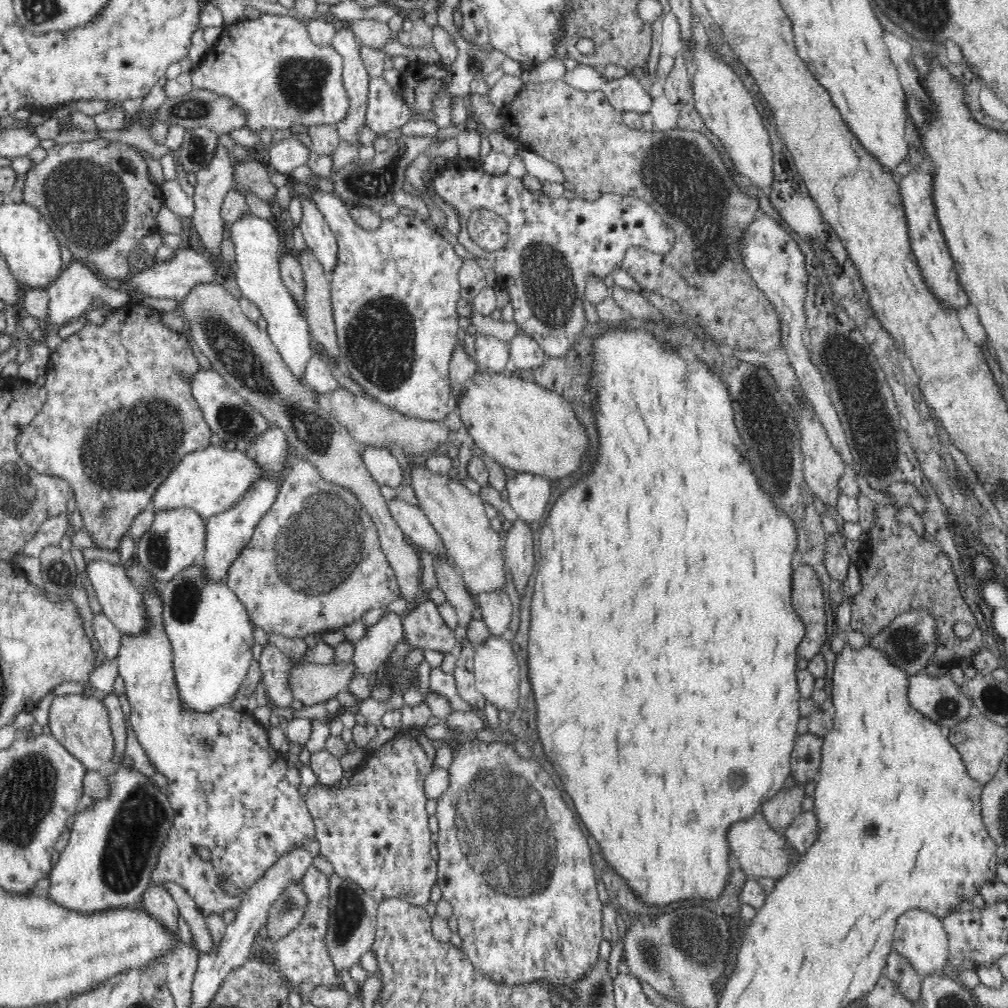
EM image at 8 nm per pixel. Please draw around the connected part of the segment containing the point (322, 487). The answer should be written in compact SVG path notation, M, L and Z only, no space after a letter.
M298 459L286 472L272 508L256 524L251 540L232 561L227 585L266 633L304 638L360 621L363 612L388 606L400 597L396 573L384 554L376 524L360 500L339 484L327 483L312 462Z

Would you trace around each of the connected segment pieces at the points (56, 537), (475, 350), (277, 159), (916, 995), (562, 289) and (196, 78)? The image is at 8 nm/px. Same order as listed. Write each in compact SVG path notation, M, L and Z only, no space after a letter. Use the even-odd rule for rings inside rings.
M71 508L44 521L37 528L35 535L26 542L21 552L25 555L39 558L41 551L46 546L60 544L60 540L66 536L66 531L68 530L69 512L71 512Z
M476 334L468 344L479 371L506 373L509 370L508 344L496 336Z
M295 135L271 147L268 165L272 170L289 176L295 168L307 163L311 151Z
M892 950L886 959L884 974L896 985L896 988L908 999L917 1001L921 996L922 976L907 958Z
M458 156L448 158L446 165L438 172L436 180L432 182L434 192L443 200L451 204L458 212L462 229L458 234L458 243L470 256L484 259L496 258L504 254L504 250L498 252L486 251L478 247L468 233L468 218L471 212L478 209L488 209L499 214L508 222L508 234L510 238L516 238L516 244L524 248L518 248L518 258L514 258L514 290L510 288L508 294L512 298L514 306L514 318L517 327L530 335L540 345L548 358L560 357L568 354L570 346L578 340L580 332L584 330L587 320L584 312L586 300L586 277L592 275L596 280L604 284L604 280L616 280L620 272L624 272L625 252L631 246L640 247L653 252L654 255L668 255L675 246L675 233L671 224L666 224L664 217L655 211L641 197L624 196L618 192L605 192L594 200L574 198L553 199L543 192L531 193L521 179L512 178L507 172L500 176L488 174L480 162L470 161L465 164Z
M260 14L256 19L224 26L207 59L190 72L194 89L211 90L227 96L239 110L246 112L246 126L254 132L266 128L289 129L294 124L312 127L336 124L348 110L348 97L343 85L343 58L331 45L318 45L309 37L307 21L290 16Z

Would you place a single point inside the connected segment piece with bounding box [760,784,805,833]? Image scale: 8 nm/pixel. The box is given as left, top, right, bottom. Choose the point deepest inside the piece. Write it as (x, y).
(779, 811)

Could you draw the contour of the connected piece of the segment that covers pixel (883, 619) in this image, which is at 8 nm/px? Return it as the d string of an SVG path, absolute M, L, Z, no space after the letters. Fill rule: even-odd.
M885 488L895 503L875 505L876 522L868 524L868 536L864 536L862 546L856 552L856 568L860 571L860 592L852 595L852 627L860 627L865 634L880 632L888 628L896 616L911 609L926 609L936 617L936 652L934 656L942 664L972 656L982 648L982 631L974 614L961 595L952 565L946 553L938 545L932 545L926 536L920 536L912 527L899 526L896 514L902 506L910 506L922 515L926 510L926 500L916 488ZM955 622L968 622L972 626L970 640L962 642L952 634Z

